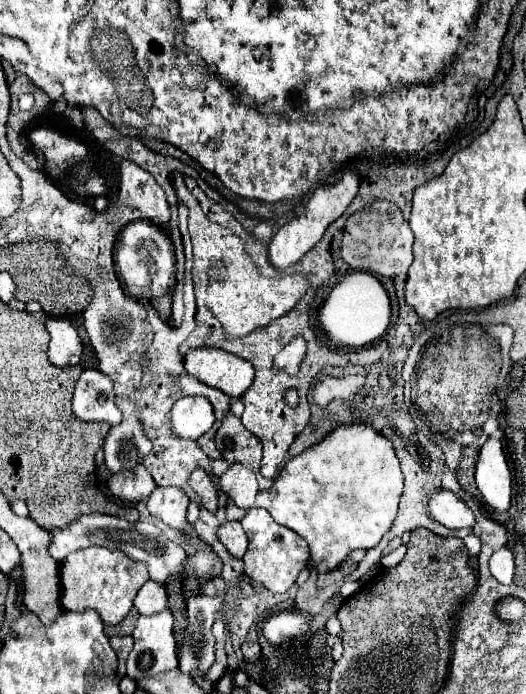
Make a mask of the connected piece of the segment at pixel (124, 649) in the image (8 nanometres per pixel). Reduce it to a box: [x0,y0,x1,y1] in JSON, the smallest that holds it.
[110,636,132,678]

